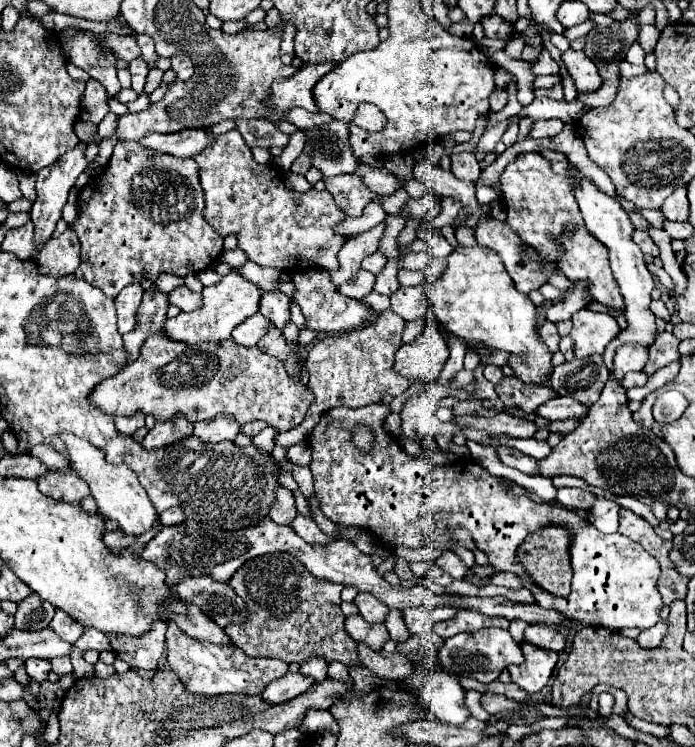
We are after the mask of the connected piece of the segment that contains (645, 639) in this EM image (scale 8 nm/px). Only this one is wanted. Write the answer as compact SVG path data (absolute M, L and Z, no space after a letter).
M641 631L641 635L637 637L637 643L641 647L657 647L665 637L665 631Z

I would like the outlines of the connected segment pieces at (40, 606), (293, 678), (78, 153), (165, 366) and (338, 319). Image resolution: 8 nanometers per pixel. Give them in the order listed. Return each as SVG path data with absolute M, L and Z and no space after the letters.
M31 593L27 599L19 601L17 613L15 613L15 629L35 631L45 629L53 619L55 607L47 601L43 601L37 593Z
M287 673L285 677L271 681L265 687L265 691L261 693L261 697L269 705L281 705L281 703L287 703L287 701L299 697L301 693L305 693L313 683L315 683L315 679L303 677L301 673Z
M79 143L73 151L65 153L63 157L59 157L59 161L55 161L51 167L43 167L41 171L35 173L37 175L37 181L35 181L37 199L35 199L33 209L31 209L31 221L35 225L35 233L37 233L39 245L45 245L47 243L49 235L55 229L55 223L61 219L61 209L67 203L69 189L75 185L75 179L79 177L79 173L83 173L85 167L87 167L87 161L83 157L83 151L85 151L85 145Z
M159 329L145 339L133 363L91 393L91 401L111 415L131 415L139 409L145 415L155 415L157 421L165 421L173 413L183 413L195 423L227 413L243 423L263 419L271 427L289 431L305 419L315 395L303 379L287 373L281 359L257 347L243 347L231 339L189 345L169 339Z
M303 269L293 275L293 301L301 307L305 319L307 319L307 329L315 331L327 331L327 333L347 333L353 329L359 329L363 323L375 319L375 311L361 299L351 299L339 293L335 283L331 281L331 275L327 269Z

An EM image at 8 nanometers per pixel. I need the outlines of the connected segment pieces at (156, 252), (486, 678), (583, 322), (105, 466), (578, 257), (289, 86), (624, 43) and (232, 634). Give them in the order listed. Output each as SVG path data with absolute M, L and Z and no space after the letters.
M131 141L131 143L117 143L115 145L115 151L107 163L107 167L101 171L101 175L97 177L97 173L91 175L89 183L81 189L79 193L79 215L73 223L73 229L81 241L81 271L85 273L85 281L97 289L101 289L103 293L107 293L109 297L115 297L125 285L131 285L131 283L139 283L143 277L149 277L149 279L155 279L159 273L173 273L173 275L179 275L179 277L185 277L189 273L201 273L203 269L209 269L217 259L219 255L223 253L223 237L203 219L203 209L205 209L205 197L203 197L203 189L201 189L201 183L199 183L199 165L195 163L193 157L175 157L175 155L167 155L167 153L161 153L161 151L155 151L155 149L149 149L149 147L143 147L141 143L137 141Z
M487 627L477 633L459 633L447 639L439 651L441 669L455 675L469 675L481 683L495 681L507 665L519 665L519 663L523 663L521 647L513 641L507 629L499 629L499 627Z
M581 309L571 317L571 321L571 333L561 338L559 344L560 349L567 349L563 353L567 362L603 353L615 333L619 333L619 325L609 313Z
M65 433L63 441L67 445L69 451L69 461L73 465L73 469L81 475L81 479L85 479L91 487L91 495L97 501L99 507L99 515L103 519L111 519L119 523L119 531L123 535L145 535L147 531L155 529L157 523L157 511L151 503L151 499L147 497L147 491L141 487L137 475L127 467L127 465L113 465L103 457L103 451L93 447L91 443Z
M521 153L505 167L499 181L501 201L507 209L507 223L519 239L527 241L527 245L531 245L543 259L555 263L567 279L589 283L589 291L595 301L609 307L623 307L623 297L609 267L607 247L601 241L595 241L583 225L583 217L573 195L575 181L553 173L549 159L541 153Z
M323 61L323 63L305 63L295 75L277 79L271 85L271 105L279 111L287 111L291 107L303 107L311 113L317 113L319 107L315 105L313 87L319 83L319 79L325 77L325 73L335 69L335 61Z
M631 15L627 21L615 23L611 27L595 27L587 35L585 53L599 67L599 73L605 79L605 85L599 91L579 97L579 101L583 101L589 107L599 107L599 105L611 103L611 99L615 97L617 83L619 83L617 63L625 59L625 53L631 47L631 43L637 39L637 35L639 35L639 25L635 23L635 15Z
M269 553L247 561L235 571L229 585L243 597L251 617L243 625L227 625L225 633L249 657L275 657L299 664L311 657L325 657L325 661L359 665L357 647L353 641L349 645L345 615L339 607L343 585L313 577L289 553Z

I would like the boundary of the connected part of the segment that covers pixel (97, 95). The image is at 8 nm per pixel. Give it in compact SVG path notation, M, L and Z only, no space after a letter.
M89 79L87 89L83 93L83 99L81 99L80 119L99 123L109 113L107 99L109 97L107 97L107 91L103 89L103 85L95 79Z

